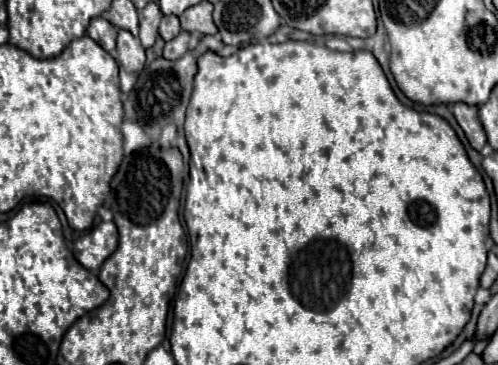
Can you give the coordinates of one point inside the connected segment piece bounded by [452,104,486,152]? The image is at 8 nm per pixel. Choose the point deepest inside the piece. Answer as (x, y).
(467, 116)

